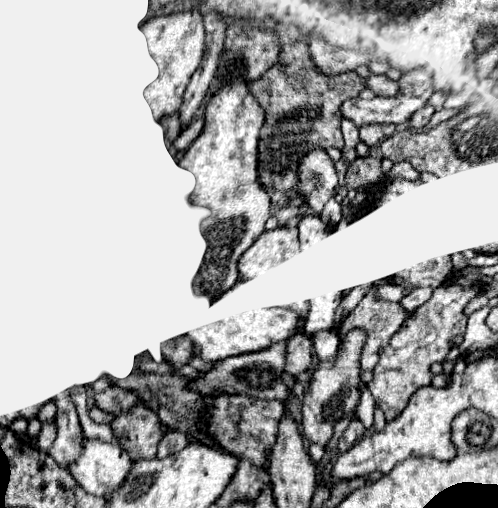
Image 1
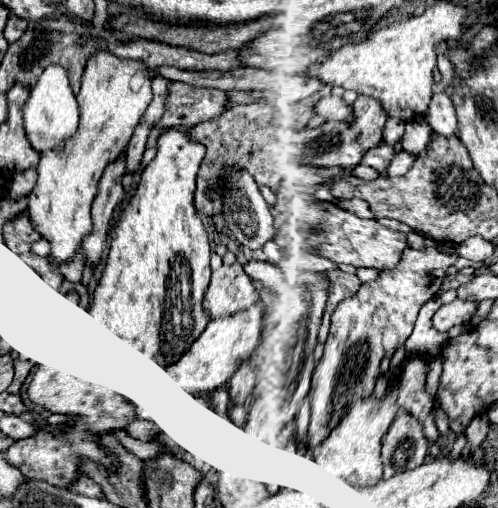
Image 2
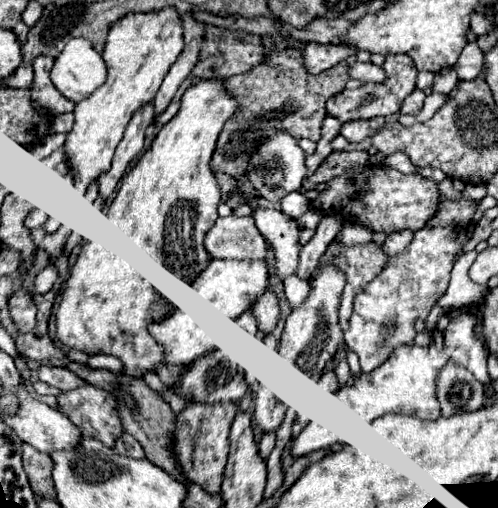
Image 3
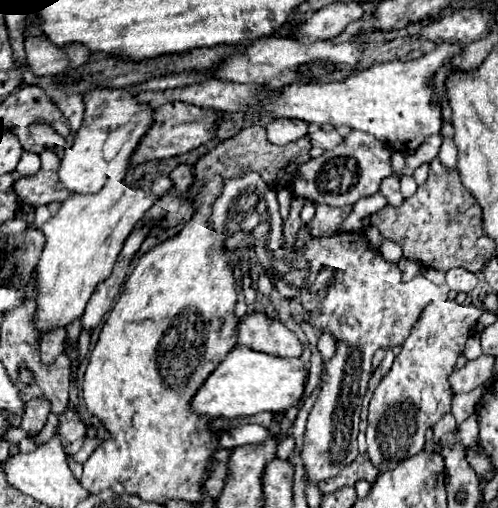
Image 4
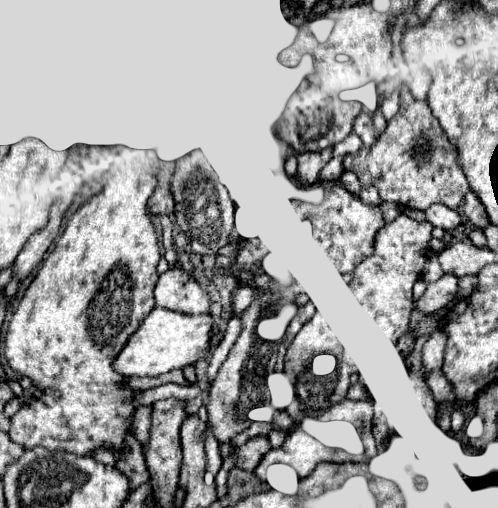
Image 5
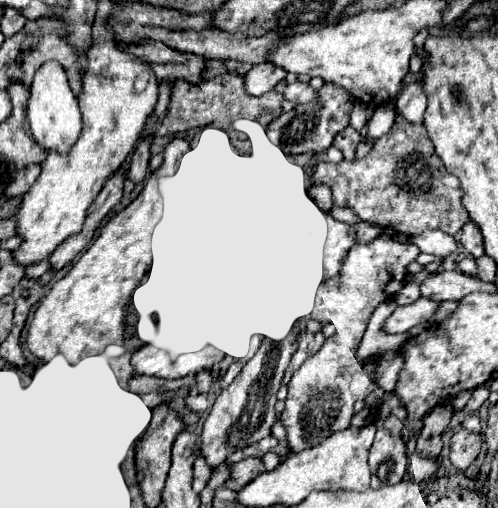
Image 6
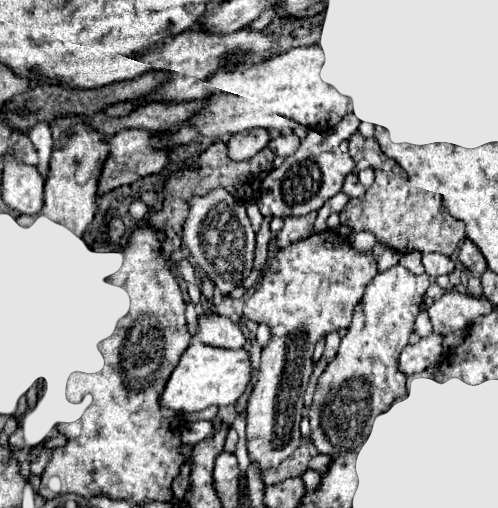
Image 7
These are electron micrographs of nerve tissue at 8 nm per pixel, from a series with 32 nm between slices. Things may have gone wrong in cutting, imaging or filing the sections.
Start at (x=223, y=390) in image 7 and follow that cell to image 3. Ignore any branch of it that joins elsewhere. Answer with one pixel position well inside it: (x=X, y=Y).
(x=221, y=294)

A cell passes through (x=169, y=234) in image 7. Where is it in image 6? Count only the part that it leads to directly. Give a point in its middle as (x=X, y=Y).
(x=222, y=104)

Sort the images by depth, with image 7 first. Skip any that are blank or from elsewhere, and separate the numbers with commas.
7, 4, 5, 6, 2, 3, 1

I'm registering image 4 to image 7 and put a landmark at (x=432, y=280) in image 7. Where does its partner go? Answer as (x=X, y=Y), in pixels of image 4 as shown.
(x=451, y=294)

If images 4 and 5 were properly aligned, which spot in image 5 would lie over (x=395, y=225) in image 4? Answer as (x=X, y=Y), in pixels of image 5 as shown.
(x=370, y=164)

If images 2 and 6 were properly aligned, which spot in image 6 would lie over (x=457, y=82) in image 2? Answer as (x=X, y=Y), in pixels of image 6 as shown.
(x=435, y=71)

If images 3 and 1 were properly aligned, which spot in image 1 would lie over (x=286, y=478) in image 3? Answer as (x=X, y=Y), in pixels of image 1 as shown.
(x=331, y=492)

